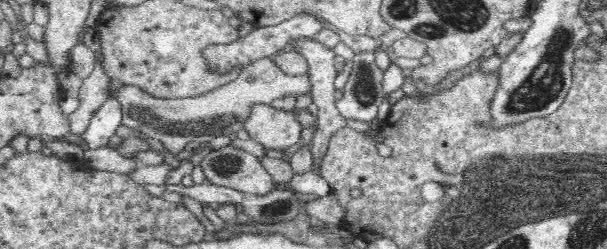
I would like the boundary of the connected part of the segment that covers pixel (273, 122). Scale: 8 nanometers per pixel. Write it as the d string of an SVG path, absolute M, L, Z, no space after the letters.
M269 104L251 106L250 114L243 123L250 138L266 151L279 152L290 148L302 134L302 125L296 115Z

